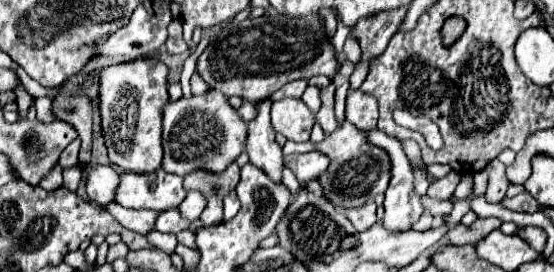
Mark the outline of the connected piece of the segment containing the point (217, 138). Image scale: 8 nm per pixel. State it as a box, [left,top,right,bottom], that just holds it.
[163,90,237,176]

